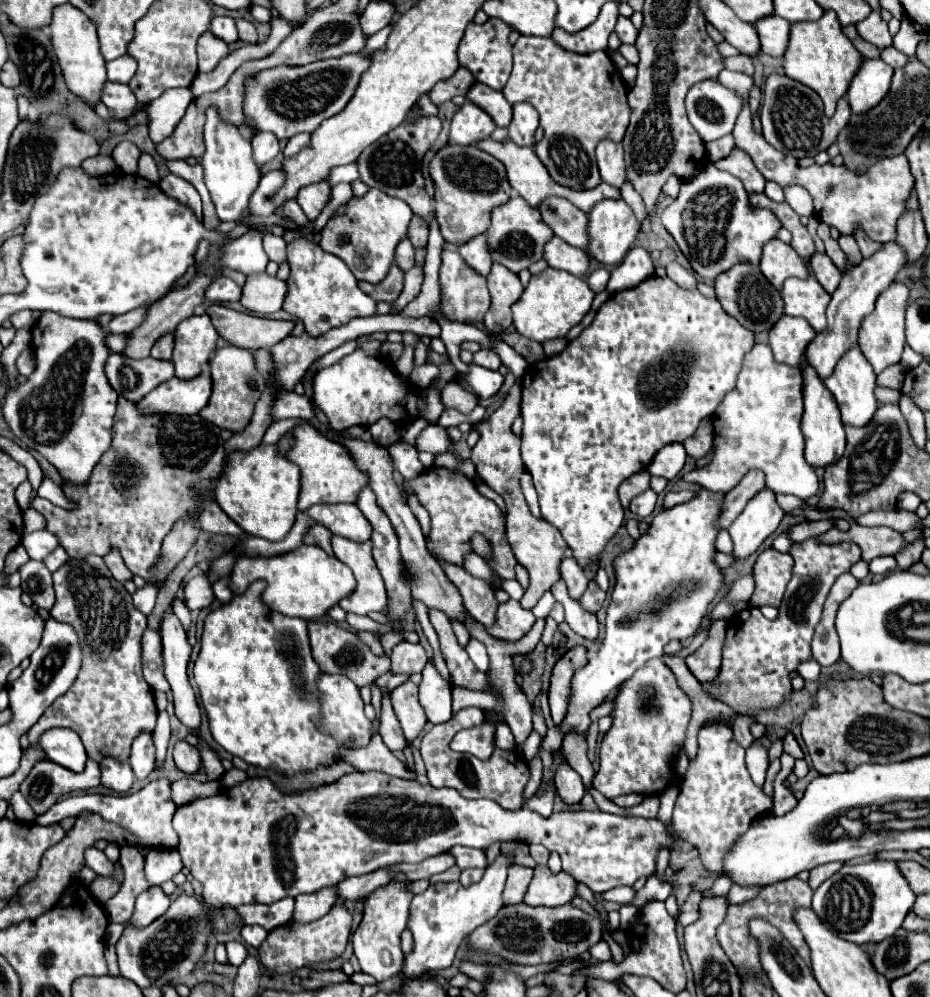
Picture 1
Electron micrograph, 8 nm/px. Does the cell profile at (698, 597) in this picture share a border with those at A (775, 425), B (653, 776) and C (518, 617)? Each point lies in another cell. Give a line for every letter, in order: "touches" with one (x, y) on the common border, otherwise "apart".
A: touches (712, 492)
B: touches (638, 669)
C: apart

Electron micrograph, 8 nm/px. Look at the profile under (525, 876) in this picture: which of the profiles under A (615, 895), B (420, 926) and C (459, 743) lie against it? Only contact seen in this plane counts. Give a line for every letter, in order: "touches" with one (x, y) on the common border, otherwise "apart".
A: apart
B: touches (505, 884)
C: apart

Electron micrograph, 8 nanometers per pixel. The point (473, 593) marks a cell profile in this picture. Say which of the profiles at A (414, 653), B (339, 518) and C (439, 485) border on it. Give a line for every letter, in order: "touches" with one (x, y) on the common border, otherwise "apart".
A: apart
B: apart
C: touches (450, 563)

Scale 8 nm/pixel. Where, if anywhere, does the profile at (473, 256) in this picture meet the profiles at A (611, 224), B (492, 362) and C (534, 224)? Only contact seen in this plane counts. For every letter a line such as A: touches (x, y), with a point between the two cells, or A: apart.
A: apart
B: apart
C: touches (488, 250)

